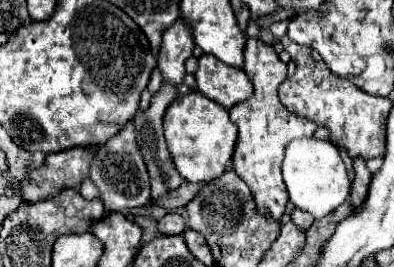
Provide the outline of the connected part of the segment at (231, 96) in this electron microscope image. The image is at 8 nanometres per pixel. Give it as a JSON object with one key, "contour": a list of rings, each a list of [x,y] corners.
{"contour":[[[202,54],[198,64],[198,72],[194,74],[196,84],[210,100],[220,102],[224,108],[232,108],[252,96],[252,82],[242,68],[232,68],[210,54]]]}

